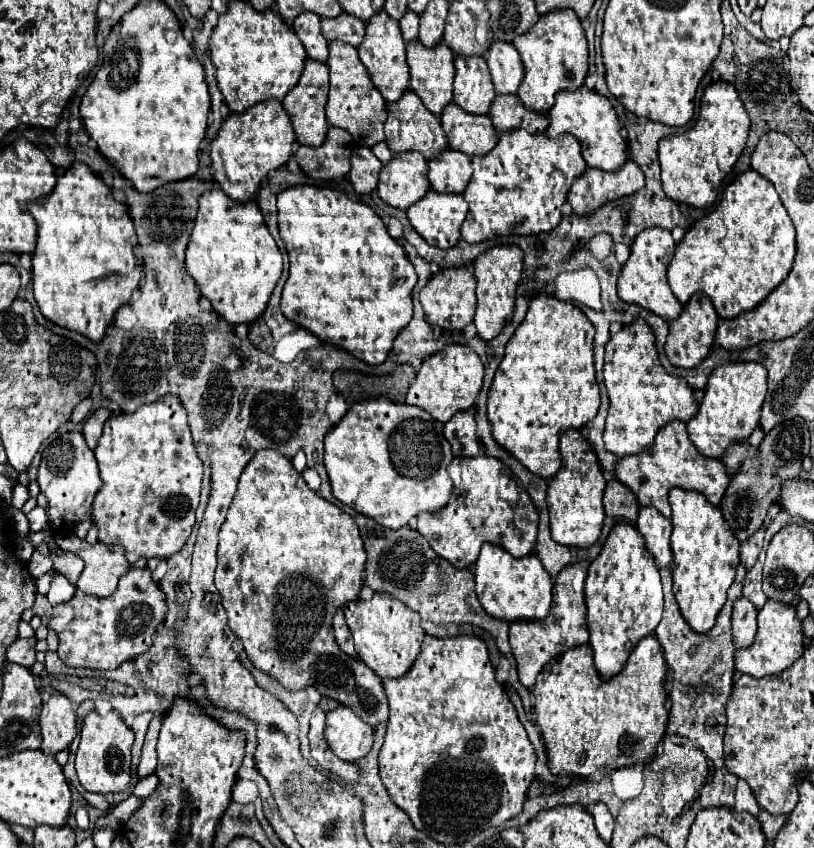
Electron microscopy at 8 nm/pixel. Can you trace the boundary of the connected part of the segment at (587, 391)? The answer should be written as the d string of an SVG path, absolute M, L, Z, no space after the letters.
M539 293L529 301L523 323L515 329L505 347L505 357L495 373L487 415L495 441L505 447L515 459L519 459L531 473L539 477L553 477L561 467L559 439L567 429L579 429L597 415L599 409L599 385L593 367L593 325L587 315L569 301L561 301L553 295Z

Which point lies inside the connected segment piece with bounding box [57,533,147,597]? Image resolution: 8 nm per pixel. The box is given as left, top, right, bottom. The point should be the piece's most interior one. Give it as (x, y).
(104, 566)

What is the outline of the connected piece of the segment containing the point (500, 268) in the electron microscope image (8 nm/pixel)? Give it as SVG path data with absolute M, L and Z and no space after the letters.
M497 245L483 251L473 261L473 275L477 277L477 311L475 311L475 327L477 335L485 341L499 335L505 321L511 317L515 307L515 291L521 281L523 271L523 251L515 245Z

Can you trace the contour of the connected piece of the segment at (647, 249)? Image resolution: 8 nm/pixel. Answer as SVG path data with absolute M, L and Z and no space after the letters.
M651 227L647 231L641 231L635 237L635 243L631 245L631 257L621 267L619 297L625 303L635 303L639 307L647 307L655 315L665 317L669 321L675 319L675 315L681 313L683 305L669 291L669 283L667 283L667 267L669 267L669 261L673 257L673 251L675 251L675 241L673 241L669 229Z

